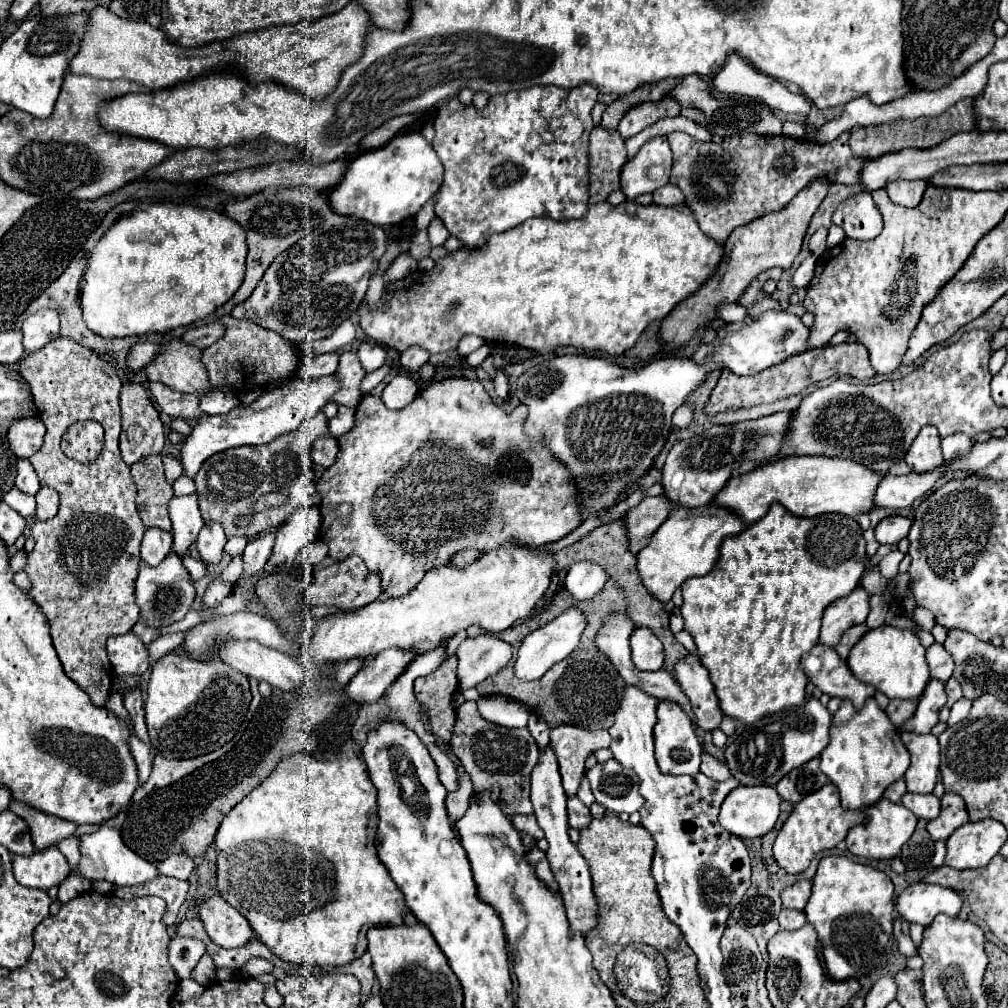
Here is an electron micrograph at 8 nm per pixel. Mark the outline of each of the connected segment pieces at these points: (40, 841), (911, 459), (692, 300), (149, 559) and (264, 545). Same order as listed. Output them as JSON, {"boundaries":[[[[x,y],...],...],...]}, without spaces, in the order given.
{"boundaries":[[[[12,799],[8,809],[12,813],[20,815],[24,821],[28,821],[36,849],[46,849],[46,847],[58,845],[62,839],[66,839],[74,833],[74,823],[72,821],[64,821],[60,817],[48,815],[40,809],[30,807],[28,803]]],[[[926,425],[918,433],[914,443],[910,445],[904,459],[912,467],[914,473],[924,473],[928,469],[936,469],[936,465],[940,465],[940,461],[944,461],[938,429],[934,425]]],[[[814,181],[788,203],[788,209],[768,213],[768,217],[760,217],[760,221],[752,221],[752,225],[736,229],[736,233],[732,233],[732,237],[728,237],[728,241],[724,243],[724,253],[718,263],[716,273],[696,293],[680,301],[662,321],[662,329],[660,329],[662,341],[666,345],[676,345],[676,347],[686,345],[702,323],[716,319],[714,305],[726,299],[736,301],[742,295],[742,291],[748,287],[748,283],[770,267],[788,269],[794,257],[800,253],[802,239],[809,227],[810,217],[820,207],[822,199],[826,197],[826,191],[828,191],[828,183]]],[[[146,529],[140,545],[140,557],[144,563],[148,563],[150,567],[156,567],[170,551],[172,551],[170,533],[164,533],[162,529]]],[[[262,533],[246,545],[246,551],[244,551],[244,575],[246,577],[254,575],[256,571],[264,567],[264,563],[268,561],[272,553],[274,539],[276,539],[274,533]]]]}

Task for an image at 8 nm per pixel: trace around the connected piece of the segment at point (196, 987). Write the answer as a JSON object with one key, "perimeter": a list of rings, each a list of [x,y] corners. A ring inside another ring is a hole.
{"perimeter":[[[194,979],[180,981],[180,987],[178,987],[180,1001],[186,1001],[188,997],[192,997],[192,995],[196,995],[196,993],[202,993],[202,985],[200,985],[200,983],[196,983]]]}

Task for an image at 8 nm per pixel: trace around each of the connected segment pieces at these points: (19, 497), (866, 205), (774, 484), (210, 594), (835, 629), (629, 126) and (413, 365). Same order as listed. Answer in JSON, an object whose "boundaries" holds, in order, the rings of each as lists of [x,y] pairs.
{"boundaries":[[[[14,487],[12,491],[8,491],[8,493],[6,493],[4,501],[6,501],[6,503],[10,503],[10,505],[12,505],[12,509],[20,511],[20,515],[22,515],[22,517],[30,517],[30,515],[36,511],[34,495],[28,495],[28,493],[24,493],[24,491],[16,489],[16,487]]],[[[858,193],[844,201],[836,209],[832,221],[842,227],[850,239],[868,241],[882,233],[882,215],[870,193]]],[[[792,455],[770,465],[762,465],[746,475],[734,477],[726,487],[716,495],[714,503],[732,507],[746,525],[762,519],[772,505],[778,501],[790,513],[798,517],[816,517],[822,513],[842,513],[846,517],[858,517],[874,509],[876,487],[884,479],[884,473],[868,469],[862,463],[842,459],[842,457],[820,457],[820,455]]],[[[220,575],[212,581],[212,585],[208,587],[206,595],[204,595],[204,609],[210,609],[210,607],[216,607],[232,589],[228,589],[228,585],[222,585],[220,581]]],[[[858,587],[846,599],[832,603],[822,619],[820,643],[836,647],[846,629],[864,623],[868,617],[868,599],[870,595],[862,587]]],[[[670,97],[658,101],[658,103],[648,103],[648,105],[638,105],[636,109],[630,109],[620,125],[618,125],[618,133],[628,139],[628,137],[634,137],[636,133],[640,133],[642,129],[650,127],[652,123],[656,123],[658,119],[664,119],[664,117],[676,117],[680,115],[680,105],[676,105]]],[[[406,349],[400,357],[400,365],[410,371],[410,373],[418,373],[422,365],[428,363],[430,353],[426,349]]]]}

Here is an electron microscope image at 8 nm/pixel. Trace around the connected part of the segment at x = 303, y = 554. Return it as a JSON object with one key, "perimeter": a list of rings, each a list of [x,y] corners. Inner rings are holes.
{"perimeter":[[[318,539],[318,541],[312,541],[308,547],[304,547],[304,549],[300,551],[300,557],[296,559],[296,563],[298,563],[298,565],[316,565],[316,563],[320,563],[326,555],[328,555],[328,545]]]}

